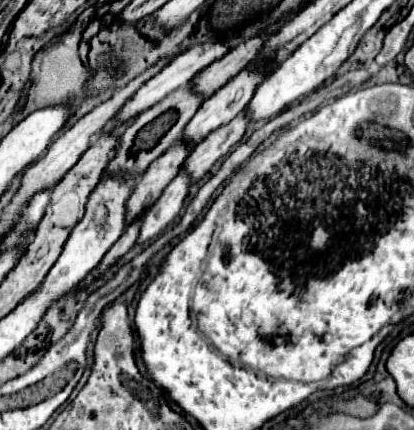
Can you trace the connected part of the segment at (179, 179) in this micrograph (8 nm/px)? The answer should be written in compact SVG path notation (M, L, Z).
M181 168L179 174L175 176L175 180L171 180L171 184L167 184L167 188L159 196L159 200L145 212L141 234L139 234L137 242L159 238L167 230L167 226L171 226L177 220L181 206L187 198L189 186L191 186L191 178L187 176L187 170Z

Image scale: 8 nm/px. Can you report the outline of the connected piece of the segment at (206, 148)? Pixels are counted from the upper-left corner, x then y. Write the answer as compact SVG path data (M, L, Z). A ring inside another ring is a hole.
M239 114L223 128L217 128L215 132L211 132L201 144L193 148L193 152L183 164L193 176L193 182L203 178L219 158L229 154L229 150L243 138L247 126L249 126L247 120L243 120L243 114Z

